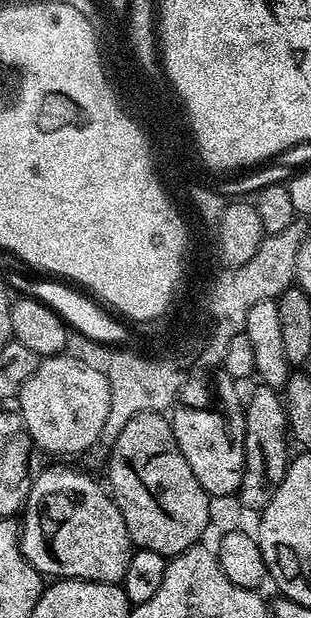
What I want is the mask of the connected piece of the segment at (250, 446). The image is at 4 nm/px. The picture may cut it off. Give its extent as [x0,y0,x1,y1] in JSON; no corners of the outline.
[236,384,288,511]

